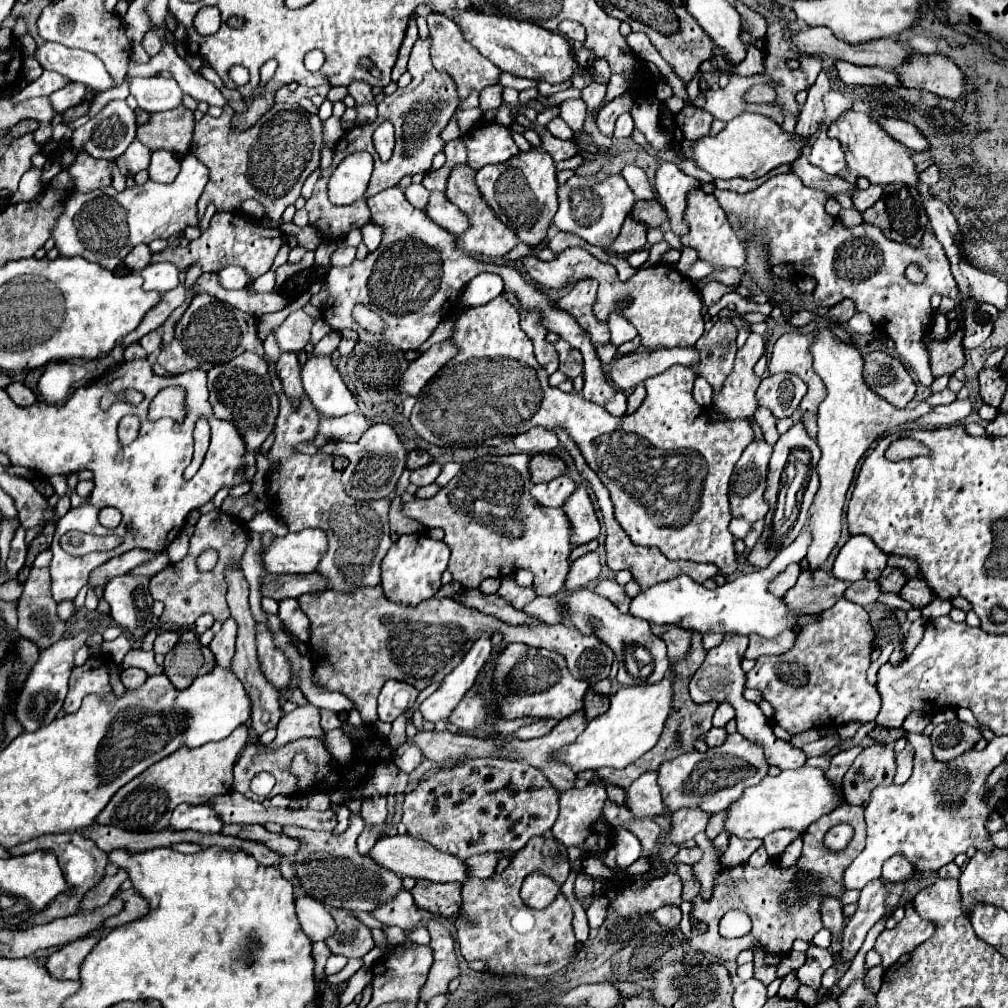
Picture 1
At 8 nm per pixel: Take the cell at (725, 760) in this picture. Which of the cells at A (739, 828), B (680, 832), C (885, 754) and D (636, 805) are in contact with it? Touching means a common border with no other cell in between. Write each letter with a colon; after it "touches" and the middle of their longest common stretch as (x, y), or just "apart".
A: touches (745, 789)
B: touches (693, 806)
C: apart
D: touches (661, 793)

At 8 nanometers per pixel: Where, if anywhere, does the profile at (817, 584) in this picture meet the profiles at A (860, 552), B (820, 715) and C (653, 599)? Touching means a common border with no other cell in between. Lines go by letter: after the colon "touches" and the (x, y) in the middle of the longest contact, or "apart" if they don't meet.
A: touches (840, 578)
B: touches (831, 606)
C: touches (792, 607)

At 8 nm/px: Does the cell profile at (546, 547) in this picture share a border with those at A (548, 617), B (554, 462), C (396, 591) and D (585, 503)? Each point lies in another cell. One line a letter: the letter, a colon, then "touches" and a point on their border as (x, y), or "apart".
A: touches (547, 596)
B: touches (530, 470)
C: touches (449, 553)
D: touches (570, 524)

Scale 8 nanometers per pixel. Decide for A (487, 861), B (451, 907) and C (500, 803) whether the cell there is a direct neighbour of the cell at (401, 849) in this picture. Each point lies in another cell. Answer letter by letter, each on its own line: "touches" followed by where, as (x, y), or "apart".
A: touches (469, 867)
B: touches (439, 882)
C: touches (435, 846)

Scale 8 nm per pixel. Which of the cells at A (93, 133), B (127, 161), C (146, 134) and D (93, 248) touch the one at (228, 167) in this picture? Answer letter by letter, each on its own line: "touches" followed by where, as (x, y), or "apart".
A: apart
B: apart
C: touches (192, 137)
D: touches (204, 185)

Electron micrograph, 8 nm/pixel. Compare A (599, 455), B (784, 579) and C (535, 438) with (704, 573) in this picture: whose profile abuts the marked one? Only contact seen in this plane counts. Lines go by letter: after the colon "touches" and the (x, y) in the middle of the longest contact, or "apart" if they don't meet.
A: touches (616, 518)
B: apart
C: touches (558, 439)

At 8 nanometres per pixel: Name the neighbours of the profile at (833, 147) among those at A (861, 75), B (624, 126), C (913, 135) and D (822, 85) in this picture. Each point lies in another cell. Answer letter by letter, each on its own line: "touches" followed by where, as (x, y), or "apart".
A: apart
B: apart
C: apart
D: touches (818, 129)

